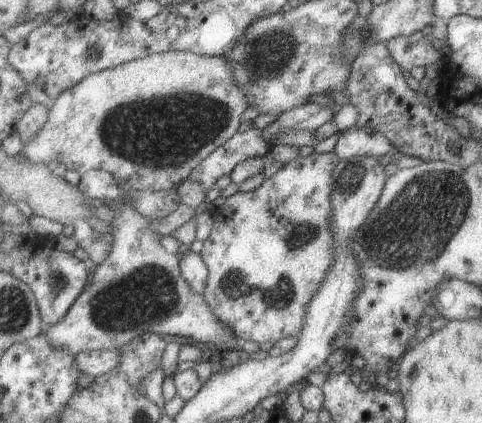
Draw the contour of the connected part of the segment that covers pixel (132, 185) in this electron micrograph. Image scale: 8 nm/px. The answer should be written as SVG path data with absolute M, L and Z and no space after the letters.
M170 50L168 53L152 54L152 57L138 58L123 64L118 64L115 68L108 68L101 72L93 73L83 79L78 85L67 89L60 97L53 101L50 106L50 115L44 129L40 130L35 138L29 142L23 142L23 149L18 154L30 158L33 162L45 164L50 161L60 160L67 165L68 170L75 170L81 176L87 174L91 169L104 170L114 175L119 184L126 191L152 189L154 191L169 190L177 188L180 183L189 179L191 173L199 165L212 155L221 145L227 143L246 126L242 124L242 113L249 107L247 95L235 82L234 70L231 68L224 55L207 56L204 54L192 53L186 50Z

